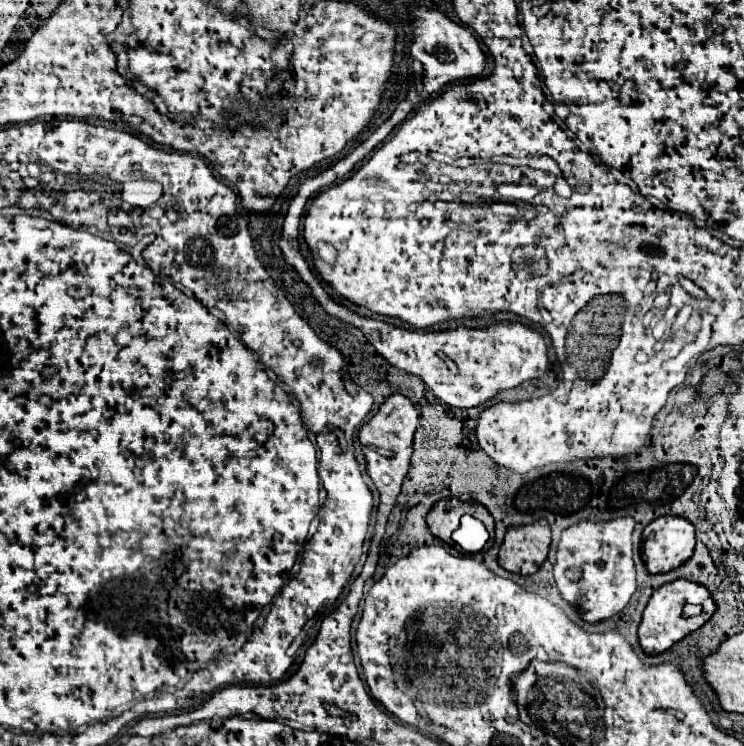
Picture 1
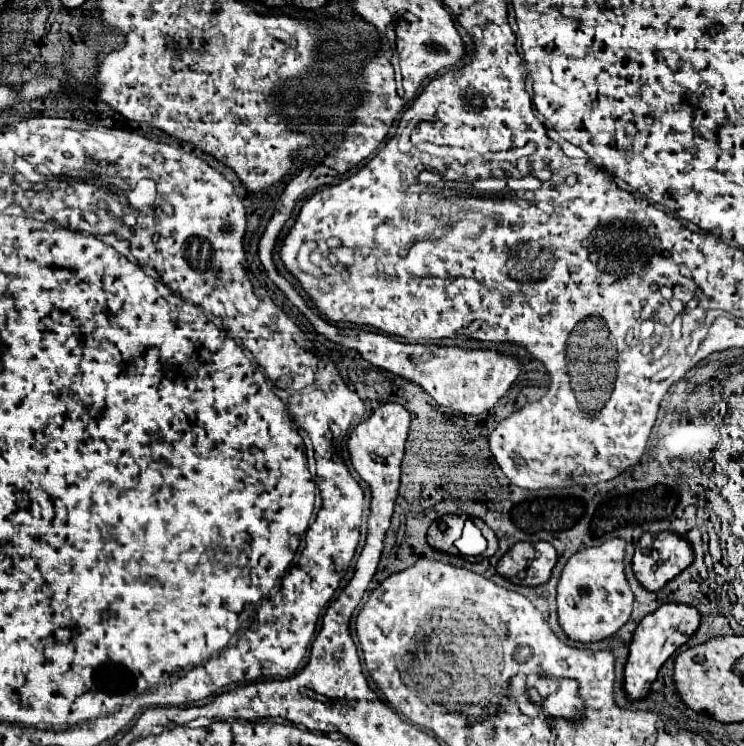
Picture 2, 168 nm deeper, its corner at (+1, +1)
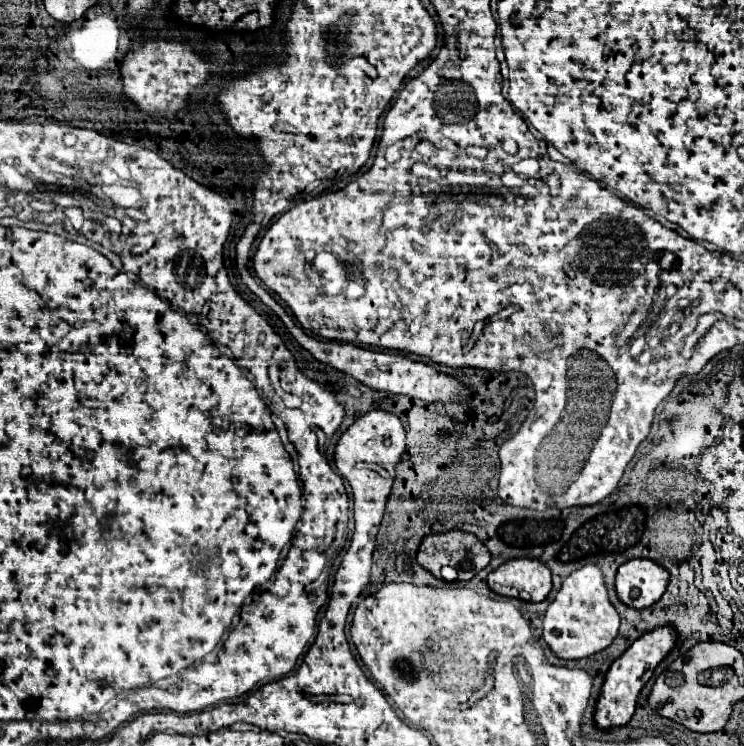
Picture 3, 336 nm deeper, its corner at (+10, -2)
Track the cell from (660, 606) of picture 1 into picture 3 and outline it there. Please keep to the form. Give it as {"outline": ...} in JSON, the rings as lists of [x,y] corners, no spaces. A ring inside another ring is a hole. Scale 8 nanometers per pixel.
{"outline":[[[658,628],[654,632],[644,634],[642,638],[638,638],[620,658],[616,658],[612,662],[612,666],[606,672],[598,702],[596,702],[596,710],[594,710],[594,726],[600,730],[608,730],[608,728],[618,728],[618,726],[626,726],[636,710],[636,698],[642,690],[642,686],[650,680],[654,668],[666,658],[666,654],[674,648],[676,644],[676,630],[672,628]]]}

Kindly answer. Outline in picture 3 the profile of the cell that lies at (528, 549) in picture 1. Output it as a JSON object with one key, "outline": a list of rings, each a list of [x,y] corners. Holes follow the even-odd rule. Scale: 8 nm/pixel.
{"outline":[[[518,558],[490,572],[488,588],[508,598],[518,598],[520,592],[528,592],[532,602],[542,602],[552,590],[552,578],[550,570],[542,562],[532,558]]]}

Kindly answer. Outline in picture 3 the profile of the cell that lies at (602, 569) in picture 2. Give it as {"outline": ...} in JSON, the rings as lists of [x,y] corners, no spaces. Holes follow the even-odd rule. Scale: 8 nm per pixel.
{"outline":[[[588,564],[572,572],[564,580],[562,588],[556,594],[556,600],[546,610],[542,638],[558,658],[578,660],[606,650],[618,636],[618,626],[620,616],[608,600],[602,572],[598,566]]]}

